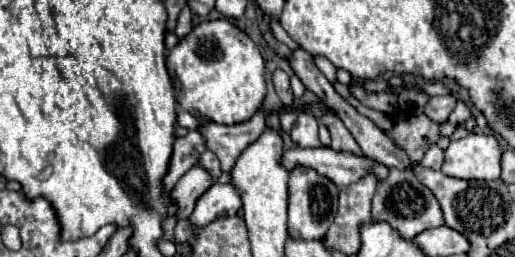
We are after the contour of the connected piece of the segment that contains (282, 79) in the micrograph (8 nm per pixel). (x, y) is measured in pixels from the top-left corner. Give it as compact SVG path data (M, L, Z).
M275 69L273 85L275 85L275 91L277 91L279 99L285 105L291 105L293 103L293 93L291 93L291 87L289 87L289 75L283 69Z

